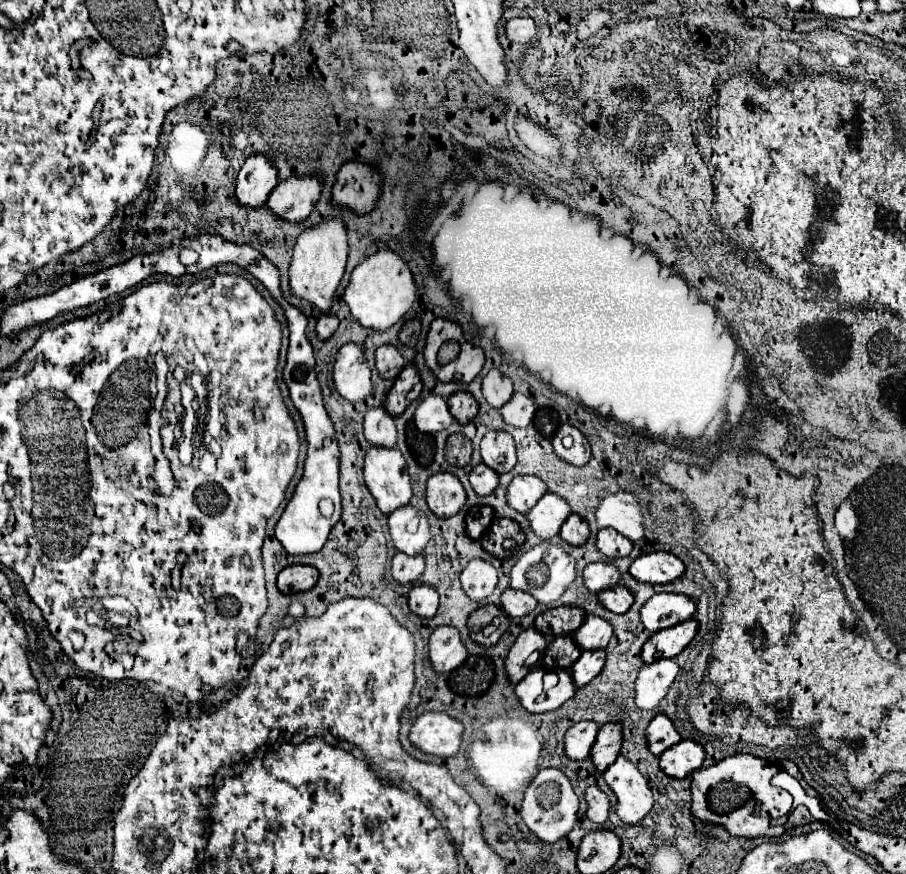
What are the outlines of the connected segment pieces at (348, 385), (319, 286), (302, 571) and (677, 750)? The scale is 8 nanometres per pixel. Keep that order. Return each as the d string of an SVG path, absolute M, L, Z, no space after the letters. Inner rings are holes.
M349 343L337 351L333 383L337 393L351 403L363 401L371 393L371 369L367 367L361 347Z
M341 219L323 221L315 227L309 227L297 237L297 243L293 247L293 257L289 265L289 289L293 297L299 297L303 301L309 301L313 307L317 307L323 315L329 313L333 303L333 293L345 273L347 263L347 229Z
M289 565L277 577L277 587L281 593L301 593L309 591L319 579L319 573L311 565Z
M679 741L677 745L663 751L659 757L659 767L667 777L683 779L689 773L697 771L705 759L705 751L695 741Z

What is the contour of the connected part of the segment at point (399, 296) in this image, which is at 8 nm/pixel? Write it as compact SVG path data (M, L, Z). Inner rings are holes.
M385 249L367 257L353 269L351 281L343 293L343 301L347 303L351 317L361 327L373 329L373 331L385 331L411 309L413 301L417 299L415 293L417 293L417 287L413 283L413 275L409 273L405 261L393 251Z

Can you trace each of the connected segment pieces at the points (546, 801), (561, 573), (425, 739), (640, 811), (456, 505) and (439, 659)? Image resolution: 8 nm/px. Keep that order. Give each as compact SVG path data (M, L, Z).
M541 769L537 777L529 783L523 803L521 803L521 819L523 823L543 841L543 843L555 843L563 835L571 831L571 827L577 821L577 809L579 801L573 793L573 787L563 771L559 769Z
M543 541L541 545L537 545L531 551L523 553L519 557L519 561L513 565L509 589L525 591L525 593L533 595L541 605L549 605L549 603L557 601L563 595L563 591L569 587L569 583L573 579L575 579L573 559L561 547L555 547L549 541Z
M423 713L409 731L409 741L423 753L451 757L459 751L463 725L445 713Z
M617 757L603 775L605 783L617 797L615 813L627 825L639 825L653 807L653 793L645 783L645 777L637 773L633 763L625 757Z
M437 473L431 475L427 481L427 505L439 517L447 519L459 513L465 505L465 491L459 479L451 473Z
M435 627L429 637L429 661L433 671L451 673L467 659L467 649L453 627Z

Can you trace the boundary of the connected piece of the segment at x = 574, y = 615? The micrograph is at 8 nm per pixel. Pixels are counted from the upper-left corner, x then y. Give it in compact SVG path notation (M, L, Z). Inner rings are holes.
M557 607L541 613L535 619L537 631L543 635L571 635L585 621L585 613L577 611L577 607Z

